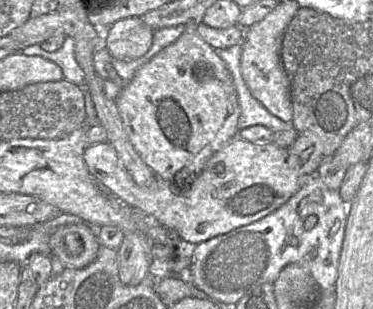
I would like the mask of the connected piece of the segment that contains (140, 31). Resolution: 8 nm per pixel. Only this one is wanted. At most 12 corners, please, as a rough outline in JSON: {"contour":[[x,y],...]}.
{"contour":[[141,17],[104,31],[112,57],[131,61],[151,48],[153,31]]}

